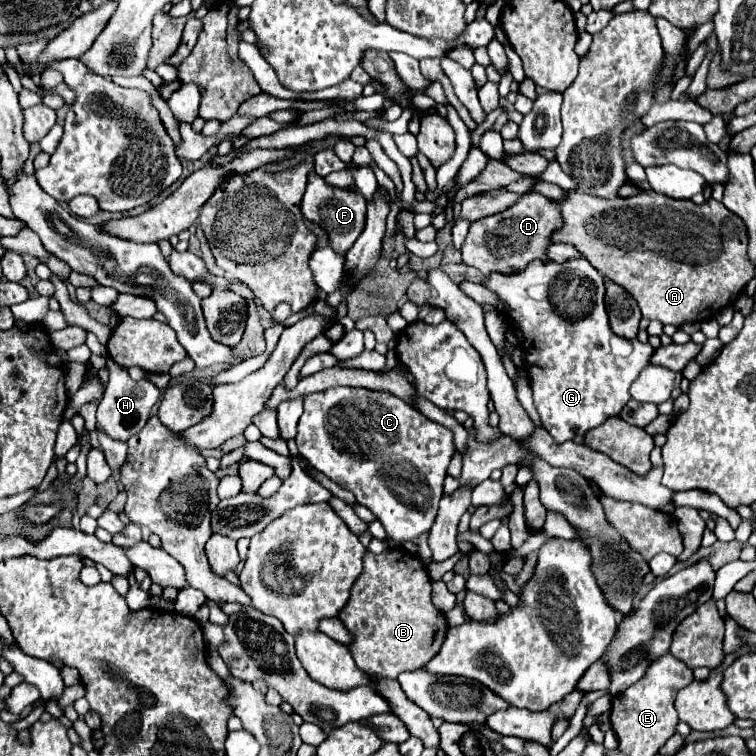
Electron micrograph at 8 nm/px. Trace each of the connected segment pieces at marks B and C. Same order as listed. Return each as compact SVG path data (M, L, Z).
M387 547L379 555L373 555L371 551L365 553L363 571L351 587L347 605L339 613L339 619L353 637L349 651L363 673L367 673L369 677L375 675L375 679L397 679L397 675L403 671L425 667L425 663L429 663L439 653L449 625L445 613L433 605L431 595L431 577L415 553L409 553L403 547Z
M333 387L305 397L305 411L299 419L295 441L299 453L317 471L351 491L361 505L371 509L371 513L383 523L387 541L407 543L429 533L443 491L443 475L447 473L453 453L453 433L447 427L427 419L393 393L361 387Z

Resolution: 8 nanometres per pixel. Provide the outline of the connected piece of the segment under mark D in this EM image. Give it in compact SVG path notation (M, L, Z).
M531 191L523 195L523 199L513 205L513 209L471 223L469 235L461 247L463 263L479 269L483 275L489 275L493 271L497 273L521 271L521 267L525 267L535 259L547 261L545 249L551 245L549 235L559 225L561 225L561 213L557 203L543 197L541 193Z

